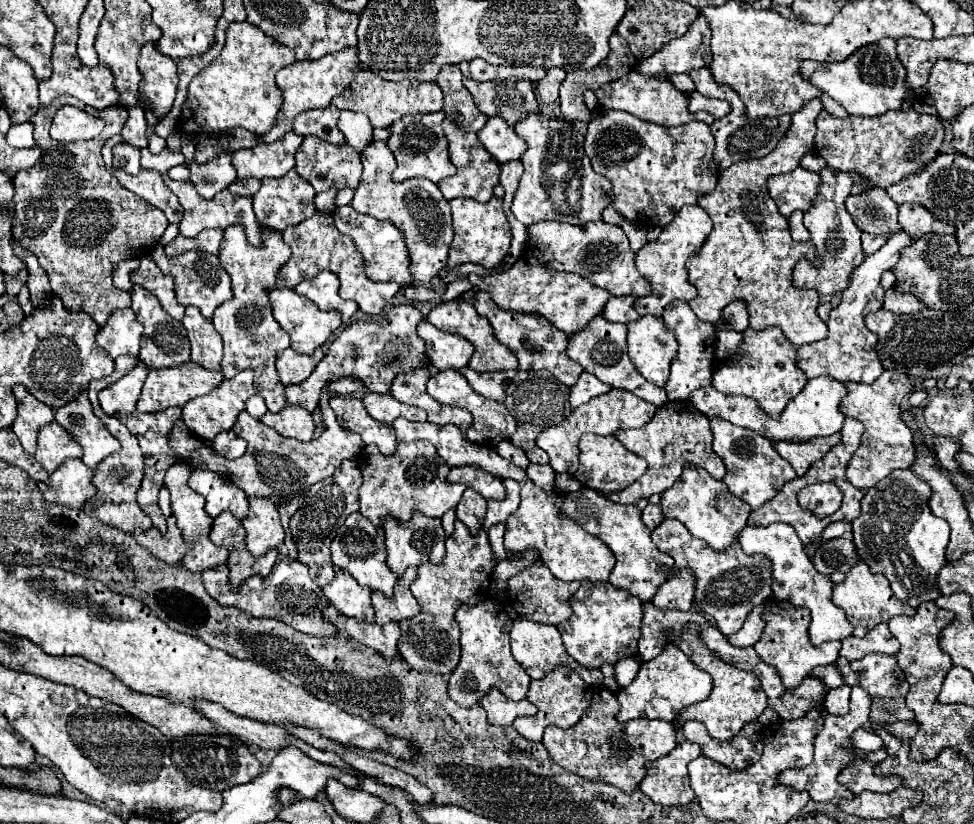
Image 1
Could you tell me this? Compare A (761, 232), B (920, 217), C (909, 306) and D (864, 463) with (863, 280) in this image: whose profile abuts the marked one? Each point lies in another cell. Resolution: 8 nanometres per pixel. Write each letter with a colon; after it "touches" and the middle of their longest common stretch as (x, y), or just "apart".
A: touches (819, 340)
B: touches (907, 233)
C: touches (883, 298)
D: touches (865, 382)

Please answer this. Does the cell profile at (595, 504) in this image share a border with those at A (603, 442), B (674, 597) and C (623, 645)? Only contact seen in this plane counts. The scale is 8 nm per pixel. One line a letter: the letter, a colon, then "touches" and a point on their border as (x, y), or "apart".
A: touches (593, 489)
B: touches (659, 588)
C: touches (626, 590)

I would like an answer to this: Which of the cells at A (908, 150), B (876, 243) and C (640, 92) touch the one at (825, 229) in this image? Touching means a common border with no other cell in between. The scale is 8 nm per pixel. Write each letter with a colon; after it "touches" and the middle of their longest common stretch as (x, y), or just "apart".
A: touches (838, 170)
B: touches (861, 245)
C: apart

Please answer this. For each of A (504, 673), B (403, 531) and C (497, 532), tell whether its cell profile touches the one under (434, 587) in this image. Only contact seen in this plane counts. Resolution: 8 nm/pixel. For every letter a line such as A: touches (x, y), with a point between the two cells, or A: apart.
A: touches (459, 630)
B: touches (441, 560)
C: touches (491, 544)

